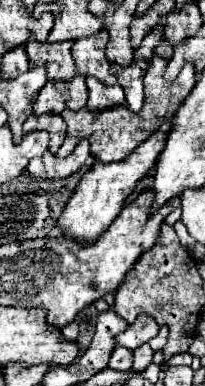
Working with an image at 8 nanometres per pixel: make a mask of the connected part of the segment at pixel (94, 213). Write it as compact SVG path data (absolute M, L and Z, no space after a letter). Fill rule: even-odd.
M156 131L122 161L116 163L94 161L92 169L80 179L74 195L66 203L64 215L58 219L58 225L62 227L64 235L78 237L82 241L94 241L98 235L102 235L102 231L110 227L112 219L116 219L116 215L122 211L124 199L134 191L136 183L148 173L150 167L154 167L158 155L164 149L164 143L166 143L166 133Z

